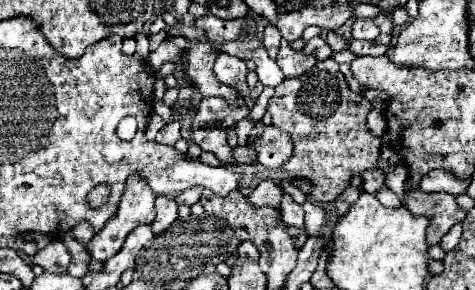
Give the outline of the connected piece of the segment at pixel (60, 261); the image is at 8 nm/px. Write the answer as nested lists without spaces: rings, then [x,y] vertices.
[[[55,241],[55,243],[49,243],[45,249],[37,251],[35,255],[31,255],[31,261],[35,265],[41,265],[49,273],[65,273],[71,263],[71,255],[61,241]]]

